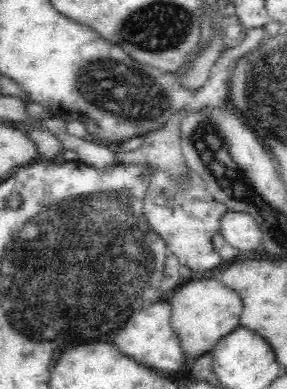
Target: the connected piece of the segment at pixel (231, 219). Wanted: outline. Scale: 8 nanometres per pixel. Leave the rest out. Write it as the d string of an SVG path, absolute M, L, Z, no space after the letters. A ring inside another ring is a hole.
M227 211L220 221L220 233L225 241L243 251L257 251L261 248L263 232L255 219L247 213Z

